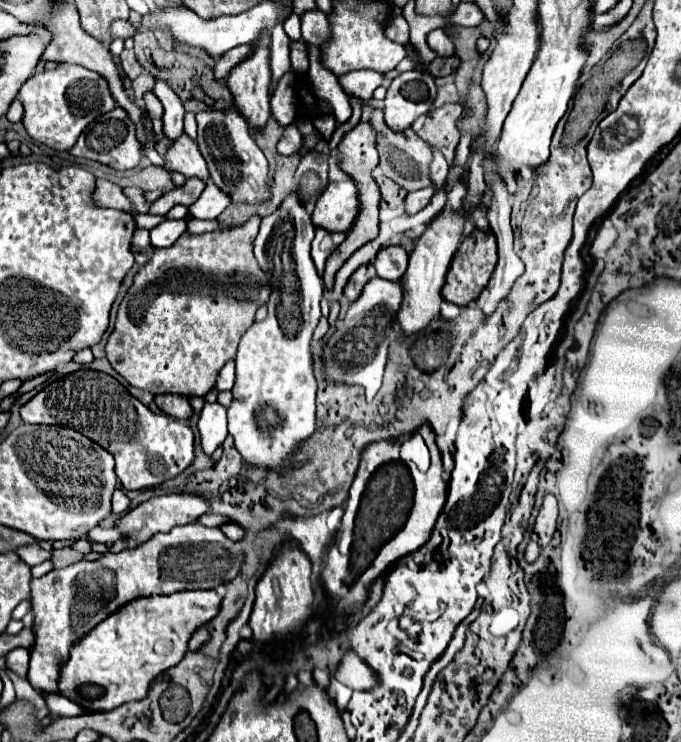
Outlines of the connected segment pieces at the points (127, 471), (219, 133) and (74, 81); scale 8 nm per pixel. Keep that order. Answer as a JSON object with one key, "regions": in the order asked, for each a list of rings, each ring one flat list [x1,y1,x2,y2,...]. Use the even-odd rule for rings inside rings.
{"regions":[[[77,370,67,374,21,406,21,418,27,424,57,424,77,430,115,456,115,474,125,490,159,486,179,476,195,460,195,434,189,424,167,416,153,414,113,376,95,370]],[[209,108,197,114,199,134,197,146,207,160,211,180,231,196,233,202,263,202,269,198,269,174,267,158,255,144,245,118,235,108]],[[67,62,57,64,57,68,51,72,47,70,35,72,21,86,17,98,25,108,23,126,27,134,33,140,61,152,73,148,79,134,85,130,89,122,93,122,97,116,105,112,111,112,117,106,105,76,89,68,83,68,79,64,67,64]]]}

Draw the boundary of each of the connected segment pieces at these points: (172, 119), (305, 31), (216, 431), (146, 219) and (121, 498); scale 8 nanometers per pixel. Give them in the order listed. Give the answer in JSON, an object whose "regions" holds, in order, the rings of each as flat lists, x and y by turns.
{"regions":[[[155,80,153,86,153,94,161,100,165,114,163,114,163,134,169,140,179,138,179,134,183,134,183,102,179,100,179,96,171,90,171,86,163,80]],[[307,10,301,14,301,34,307,44,319,46,327,34,327,16,319,10]],[[205,402,197,428,201,434,201,444,203,444,205,454,213,454,215,448,227,436,227,408,221,406,219,402,215,402,215,404]],[[149,214,135,216,136,226,150,230,164,221,164,216,153,216]],[[115,490,113,494,113,514,123,514,129,508,129,498,125,496,123,490]]]}

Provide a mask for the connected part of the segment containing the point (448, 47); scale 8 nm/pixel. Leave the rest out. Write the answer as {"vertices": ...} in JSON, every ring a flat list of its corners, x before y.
{"vertices":[[433,30,433,32,429,32,429,34,427,34,427,44,429,44,429,48,431,48,437,56,441,56,441,58,449,58,449,56,453,56,453,52,455,52,453,42,445,36,443,30]]}

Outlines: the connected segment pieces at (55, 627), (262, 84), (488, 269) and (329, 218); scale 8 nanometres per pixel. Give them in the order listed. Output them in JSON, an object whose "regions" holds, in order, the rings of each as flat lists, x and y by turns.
{"regions":[[[185,524,175,526,175,530,169,530,165,534,155,534,147,544,141,544,133,550,123,550,119,554,107,554,95,562,77,562,61,570,51,570,49,574,41,578,31,580,31,604,35,614,35,644,31,648,31,664,27,680,31,686,39,692,57,692,55,682,59,676,59,662,67,658,71,642,79,640,91,626,97,626,99,620,105,618,105,614,113,614,119,606,123,606,129,600,135,600,139,596,151,596,151,594,173,594,183,590,201,590,201,588,215,588,217,584,225,584,231,578,229,568,235,558,233,544,227,540,219,528,205,528,199,524]],[[261,32,259,38,255,38,253,50,247,58,243,58,243,62,239,62,227,76,227,84,229,90,235,98,235,106,239,108,239,112,247,118,247,122,255,128,263,126,271,114,271,106,269,106,269,84,271,84,271,66,269,66,269,32]],[[475,228,463,242,461,242,461,248,457,248,453,260,451,260,451,266,447,270,447,276,445,276,445,284,443,284,443,298,447,302,453,302,453,304,459,304,459,306,465,306,473,300,479,298,481,290,487,286,487,280,491,278,493,274,493,268,497,264,497,242,495,242,495,236,491,230,483,232,479,228]],[[351,180,329,182,315,202,313,224,329,232,347,232,359,212,357,190]]]}

